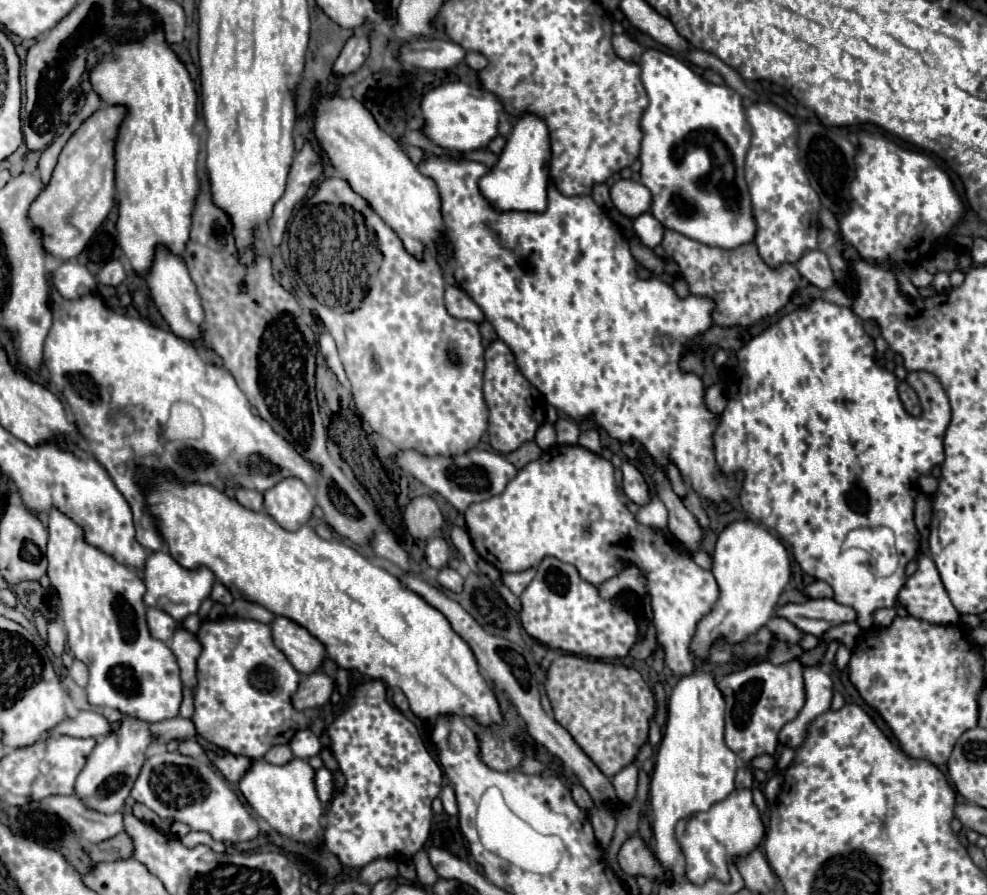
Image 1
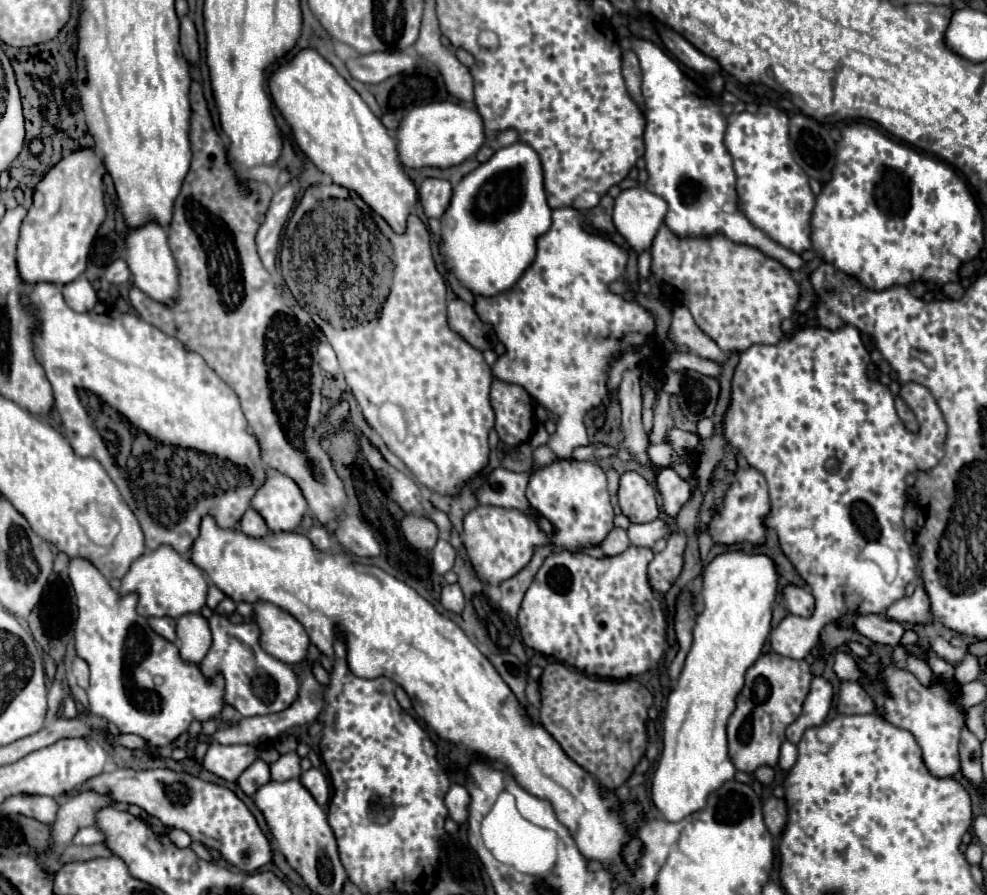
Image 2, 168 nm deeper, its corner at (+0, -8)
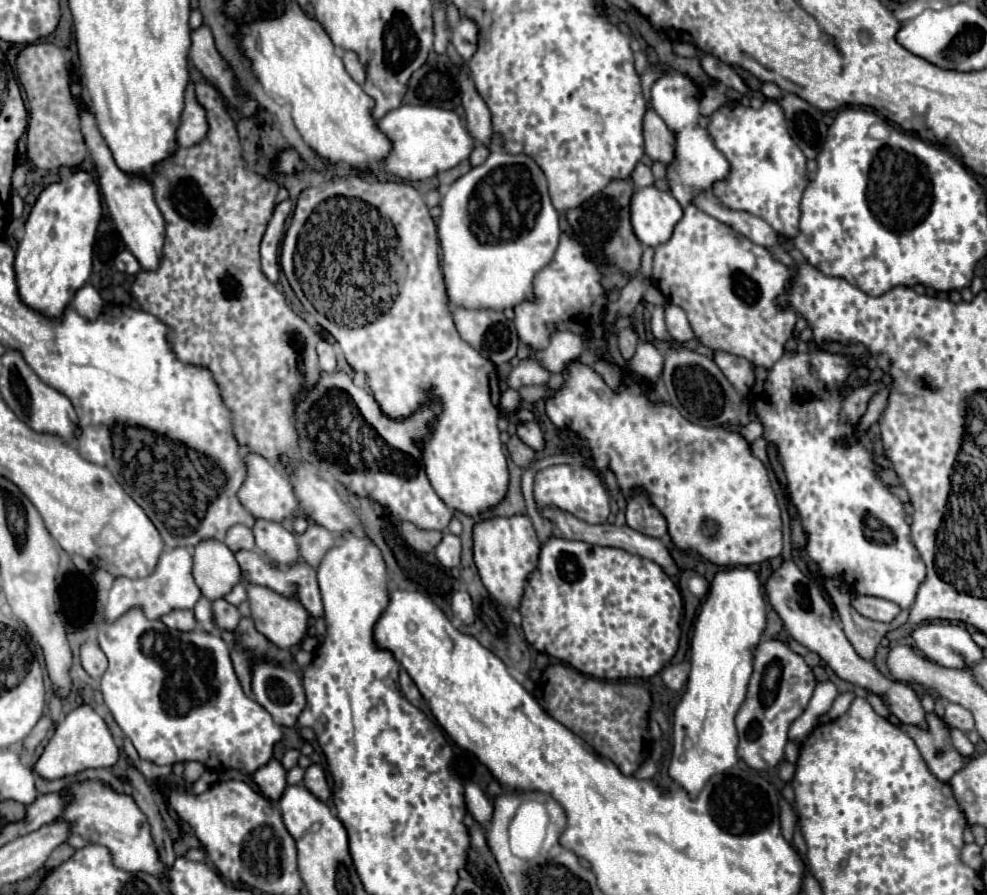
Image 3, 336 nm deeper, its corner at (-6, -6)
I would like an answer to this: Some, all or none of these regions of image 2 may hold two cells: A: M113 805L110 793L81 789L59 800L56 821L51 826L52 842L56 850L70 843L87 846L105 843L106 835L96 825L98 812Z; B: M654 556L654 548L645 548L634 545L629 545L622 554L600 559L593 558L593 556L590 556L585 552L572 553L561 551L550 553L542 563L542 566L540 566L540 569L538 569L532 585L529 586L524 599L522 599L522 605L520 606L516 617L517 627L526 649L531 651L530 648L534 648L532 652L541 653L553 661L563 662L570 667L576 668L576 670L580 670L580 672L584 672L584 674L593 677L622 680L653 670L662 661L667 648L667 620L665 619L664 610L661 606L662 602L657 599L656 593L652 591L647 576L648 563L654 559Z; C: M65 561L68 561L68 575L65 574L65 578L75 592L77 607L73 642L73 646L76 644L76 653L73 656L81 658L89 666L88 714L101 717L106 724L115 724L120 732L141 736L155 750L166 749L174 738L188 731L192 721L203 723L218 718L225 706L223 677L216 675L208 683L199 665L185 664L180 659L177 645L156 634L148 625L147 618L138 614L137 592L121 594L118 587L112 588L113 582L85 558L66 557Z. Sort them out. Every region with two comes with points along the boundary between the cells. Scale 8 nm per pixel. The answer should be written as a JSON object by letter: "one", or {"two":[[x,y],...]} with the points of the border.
{"A":{"two":[[95,825],[81,827],[72,837],[72,842]]},"B":"one","C":"one"}

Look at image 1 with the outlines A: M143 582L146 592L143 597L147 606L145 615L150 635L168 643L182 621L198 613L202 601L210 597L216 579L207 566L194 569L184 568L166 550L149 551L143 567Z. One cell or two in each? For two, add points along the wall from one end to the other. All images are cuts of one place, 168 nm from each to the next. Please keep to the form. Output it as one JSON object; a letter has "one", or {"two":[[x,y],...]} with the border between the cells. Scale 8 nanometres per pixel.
{"A":{"two":[[147,607],[153,606],[162,609],[180,623]]}}

